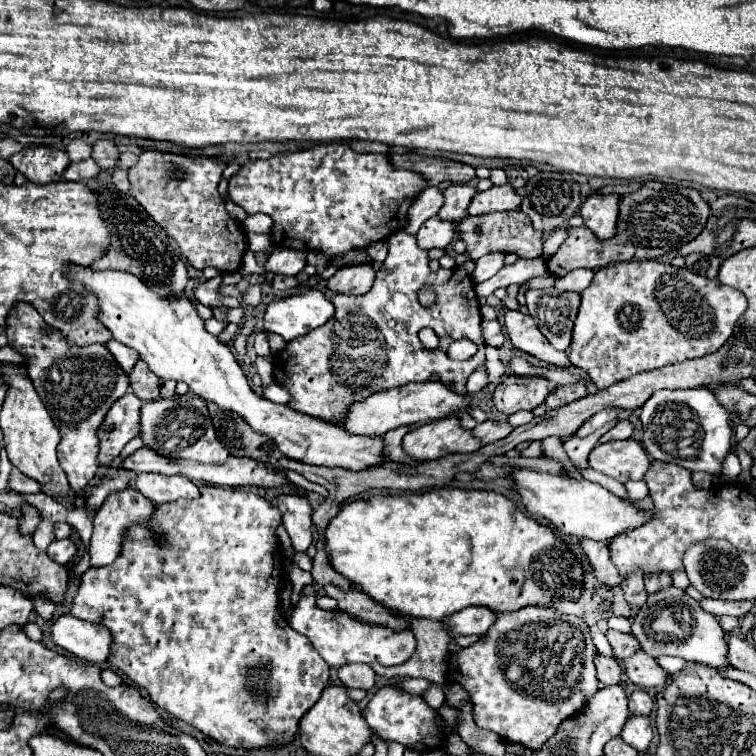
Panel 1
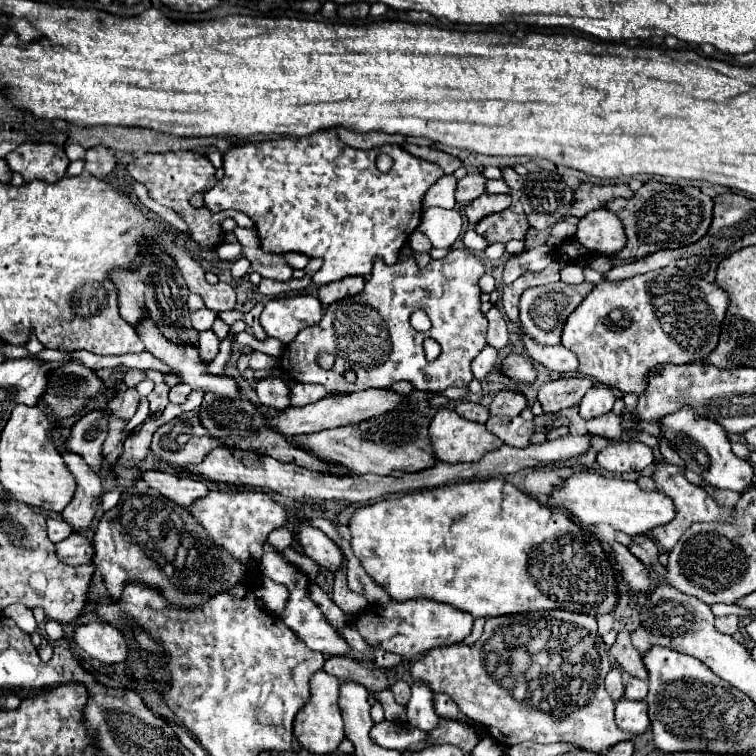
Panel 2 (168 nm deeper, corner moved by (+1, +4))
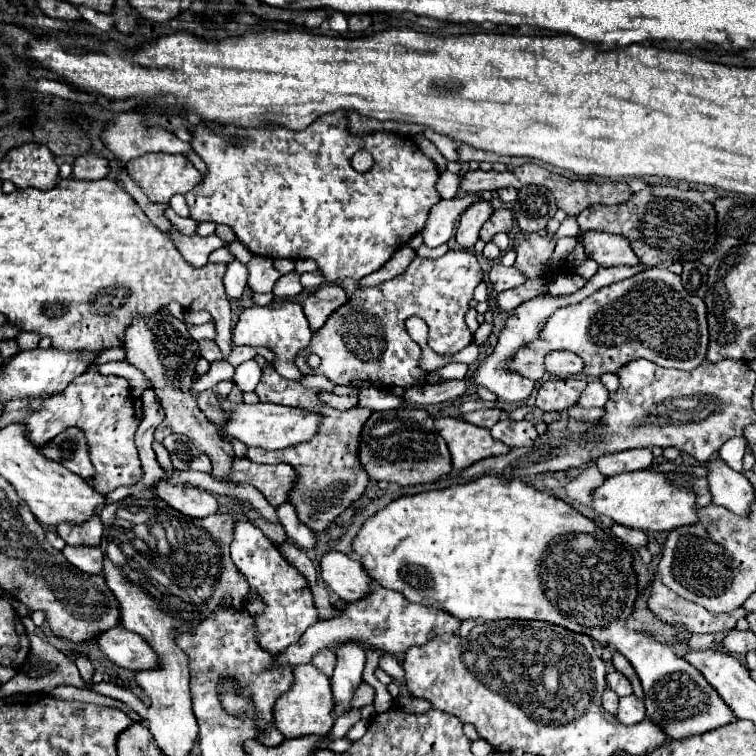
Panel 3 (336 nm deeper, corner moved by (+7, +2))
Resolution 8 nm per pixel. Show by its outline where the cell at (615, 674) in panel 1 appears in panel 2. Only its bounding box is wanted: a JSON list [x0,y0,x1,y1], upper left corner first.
[606,668,624,700]

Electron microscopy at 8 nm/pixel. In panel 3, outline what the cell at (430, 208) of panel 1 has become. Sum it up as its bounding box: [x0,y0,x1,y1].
[436,170,460,200]

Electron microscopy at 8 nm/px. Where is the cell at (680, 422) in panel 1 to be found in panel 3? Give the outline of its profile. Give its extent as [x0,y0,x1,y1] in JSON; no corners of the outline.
[706,458,754,514]

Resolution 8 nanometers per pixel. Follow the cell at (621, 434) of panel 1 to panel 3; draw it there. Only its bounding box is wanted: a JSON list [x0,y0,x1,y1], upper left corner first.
[568,404,604,422]

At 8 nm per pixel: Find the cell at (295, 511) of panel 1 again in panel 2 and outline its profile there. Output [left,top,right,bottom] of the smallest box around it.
[300,520,344,574]

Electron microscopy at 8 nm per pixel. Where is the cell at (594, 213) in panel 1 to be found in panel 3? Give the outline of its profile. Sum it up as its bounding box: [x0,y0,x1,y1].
[582,232,640,266]

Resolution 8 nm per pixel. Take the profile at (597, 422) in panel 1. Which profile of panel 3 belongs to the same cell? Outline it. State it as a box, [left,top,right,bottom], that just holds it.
[578,380,610,408]

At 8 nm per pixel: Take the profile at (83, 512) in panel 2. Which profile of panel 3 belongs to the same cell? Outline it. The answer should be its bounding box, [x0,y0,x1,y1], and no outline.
[56,514,102,546]

